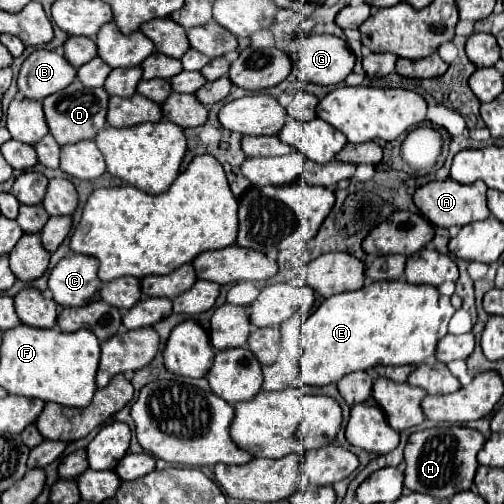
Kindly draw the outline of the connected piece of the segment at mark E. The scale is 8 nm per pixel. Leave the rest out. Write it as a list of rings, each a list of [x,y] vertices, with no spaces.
[[[398,279],[398,281],[376,281],[376,283],[366,283],[364,287],[356,289],[356,291],[350,291],[350,293],[340,293],[340,295],[334,295],[334,297],[328,297],[322,301],[322,305],[304,321],[304,327],[302,327],[302,335],[300,335],[300,345],[302,345],[302,356],[299,359],[300,367],[300,379],[304,385],[316,385],[316,387],[322,387],[322,385],[330,385],[331,383],[338,383],[344,375],[352,373],[352,371],[366,371],[366,369],[372,369],[376,365],[420,365],[424,363],[428,357],[434,355],[436,351],[436,343],[438,339],[442,339],[446,333],[448,333],[448,321],[452,319],[454,315],[454,307],[450,303],[450,297],[446,295],[440,295],[440,291],[432,285],[412,285],[408,283],[406,279]]]

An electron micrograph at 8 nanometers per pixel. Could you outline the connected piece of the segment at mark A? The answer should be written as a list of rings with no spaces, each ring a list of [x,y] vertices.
[[[454,179],[446,181],[430,181],[422,187],[416,189],[414,193],[414,203],[418,205],[420,213],[436,227],[452,227],[452,225],[468,225],[472,221],[482,221],[490,217],[488,205],[486,205],[486,183],[476,181],[472,185],[462,185]]]

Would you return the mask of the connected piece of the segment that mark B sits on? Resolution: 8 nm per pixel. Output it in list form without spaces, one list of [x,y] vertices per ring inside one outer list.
[[[36,49],[20,67],[18,91],[26,99],[42,101],[44,97],[68,87],[74,79],[76,69],[66,63],[64,55],[48,49]]]

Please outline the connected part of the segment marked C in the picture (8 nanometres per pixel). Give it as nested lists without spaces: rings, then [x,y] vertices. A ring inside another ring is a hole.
[[[74,253],[60,259],[48,277],[48,289],[52,291],[54,301],[62,307],[86,305],[88,299],[92,299],[102,285],[96,271],[96,257]]]

